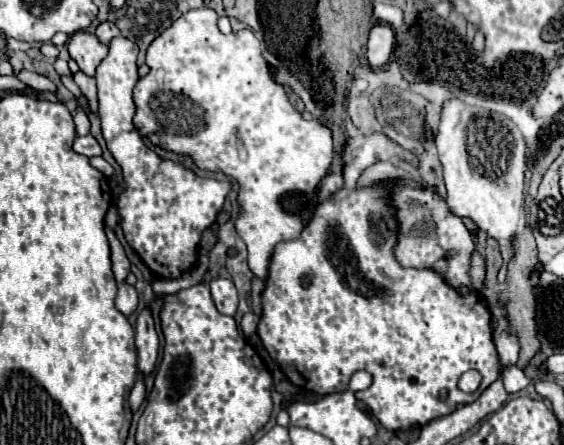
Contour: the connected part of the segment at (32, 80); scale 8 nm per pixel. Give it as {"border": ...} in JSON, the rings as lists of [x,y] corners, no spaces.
{"border":[[[22,70],[22,72],[18,72],[16,76],[18,76],[22,82],[26,82],[32,90],[36,90],[36,92],[54,92],[54,90],[56,90],[56,86],[54,86],[48,78],[40,76],[40,74],[34,74],[34,72],[28,72],[28,70]]]}

